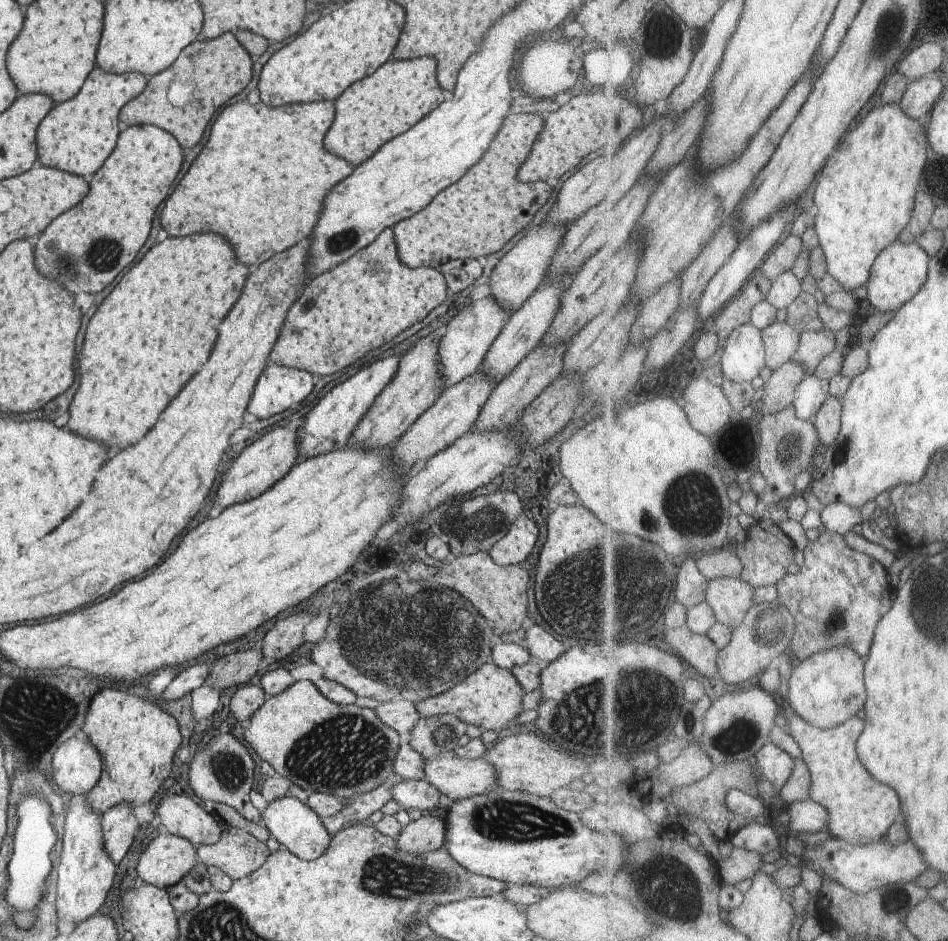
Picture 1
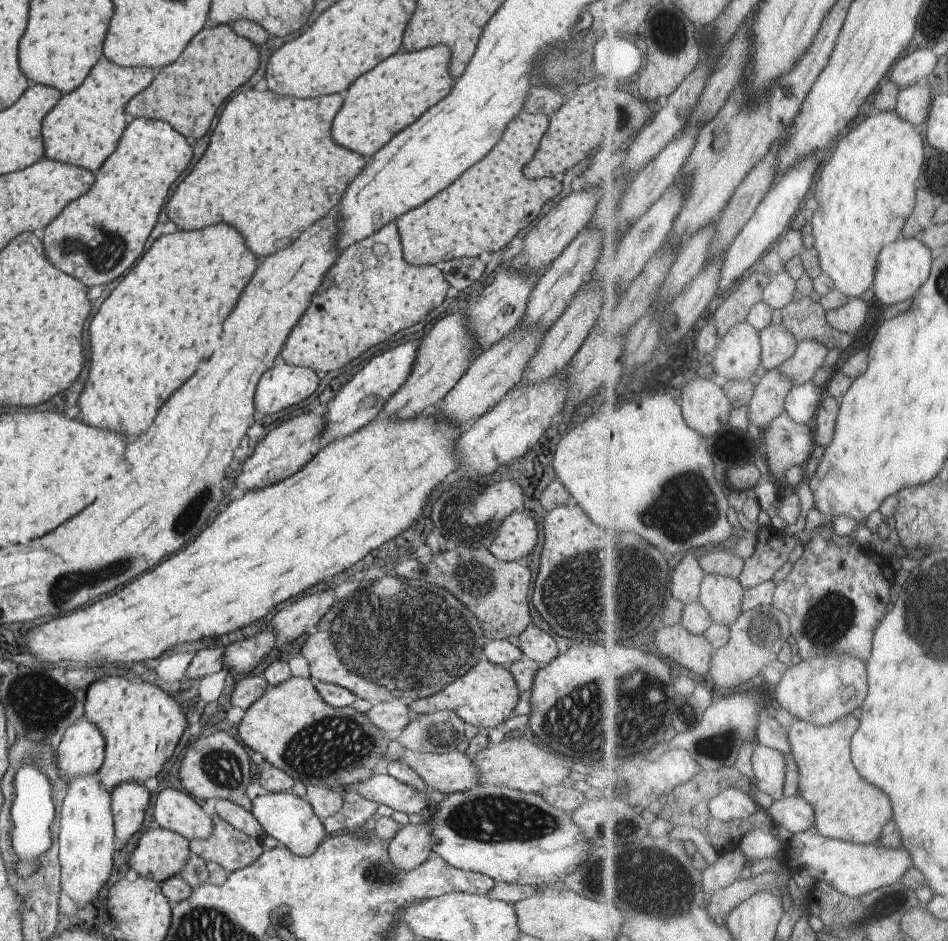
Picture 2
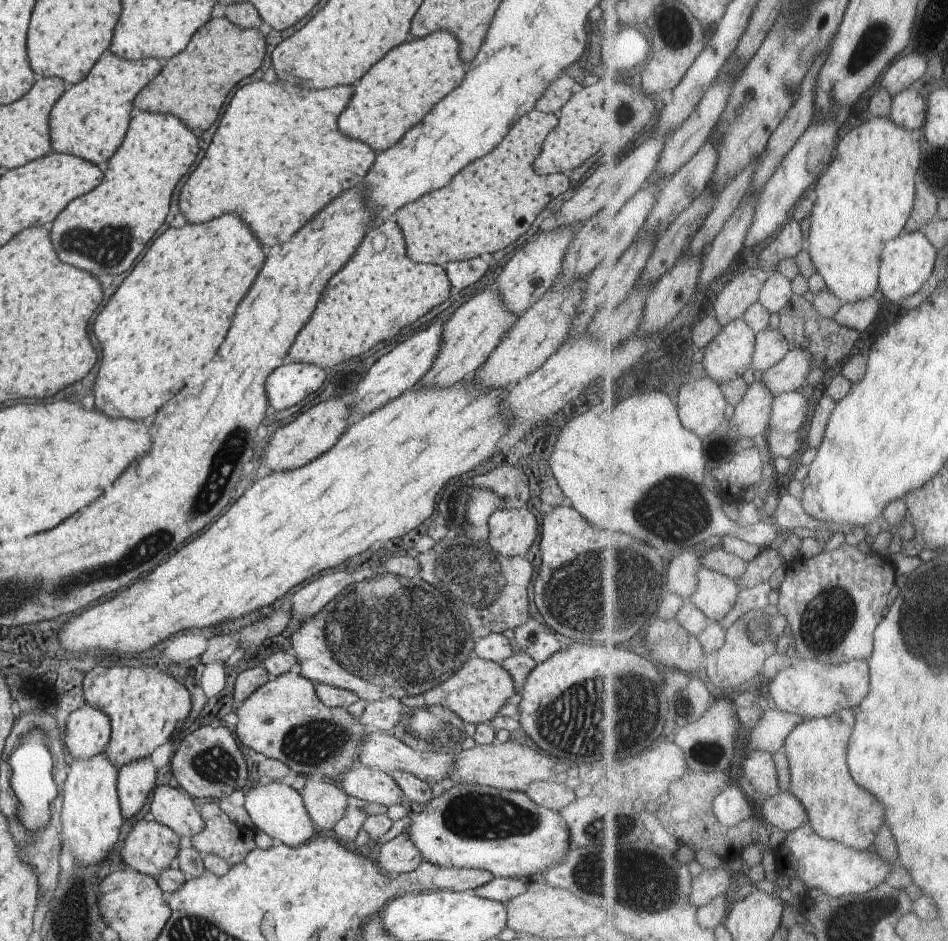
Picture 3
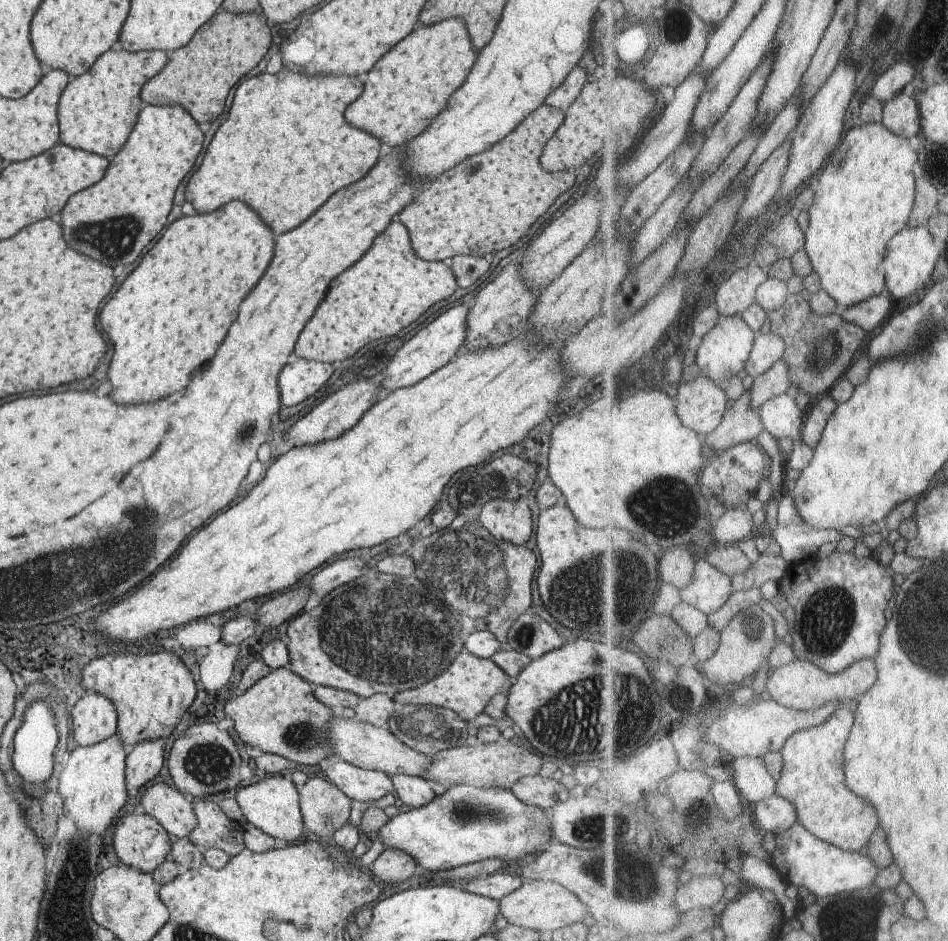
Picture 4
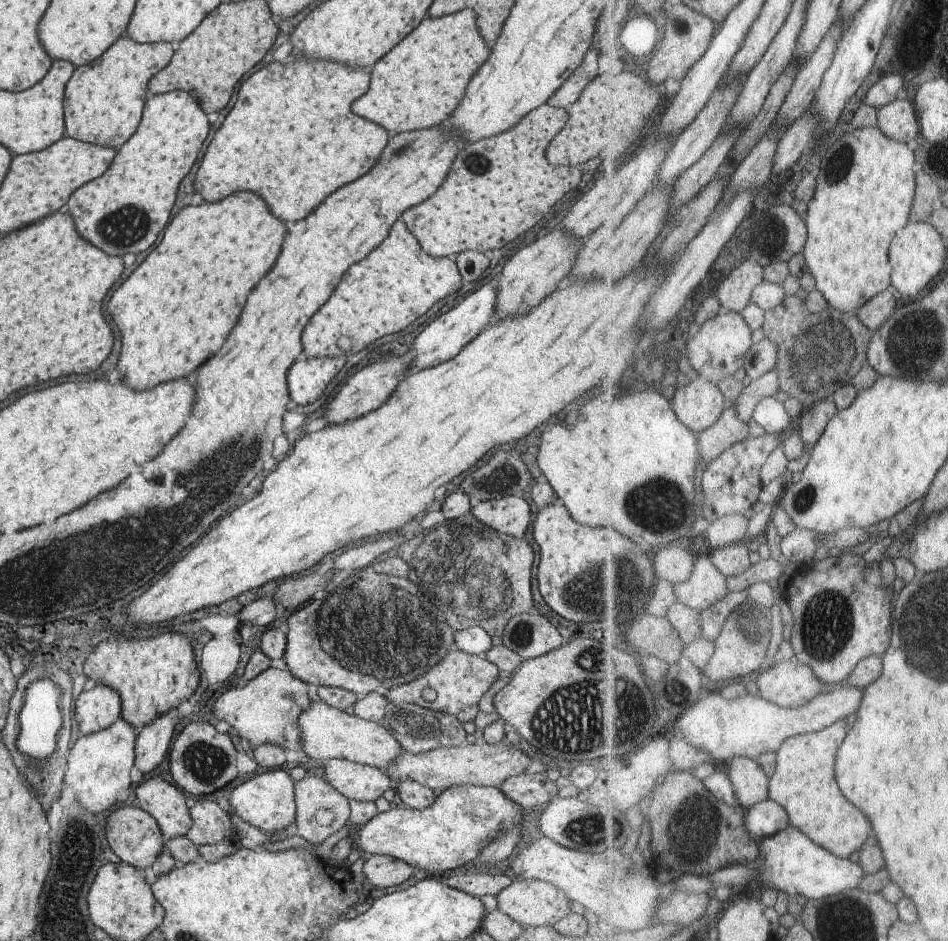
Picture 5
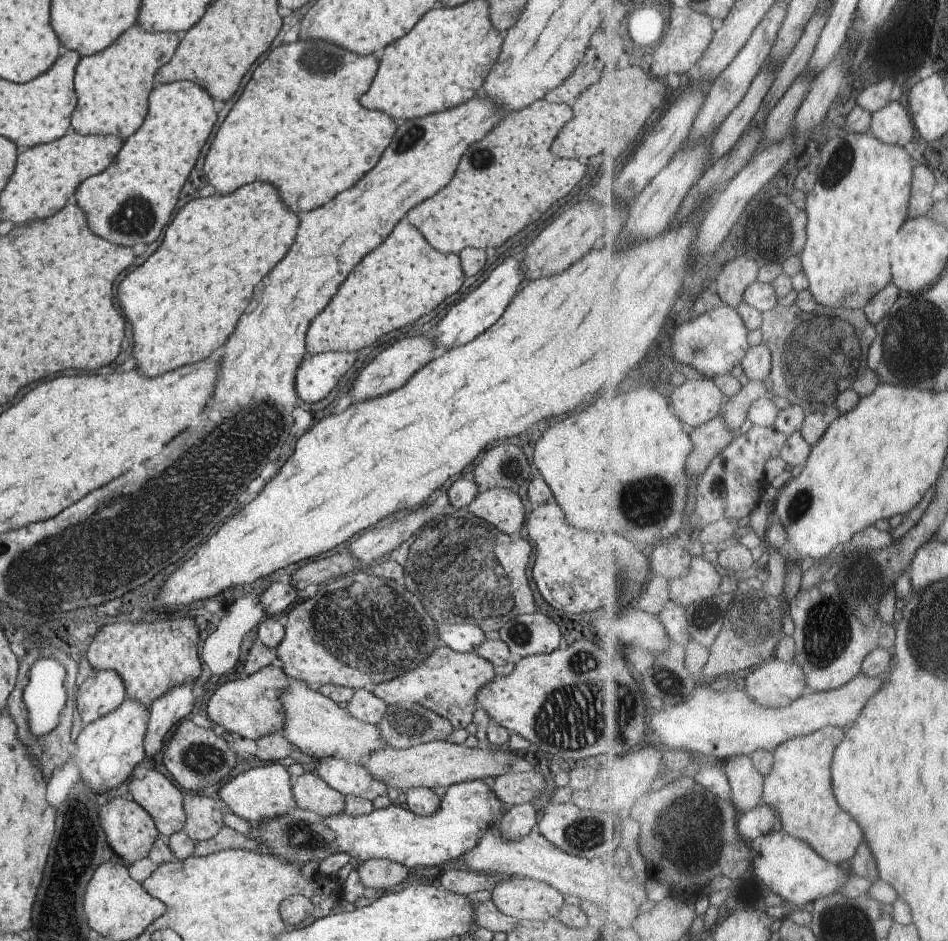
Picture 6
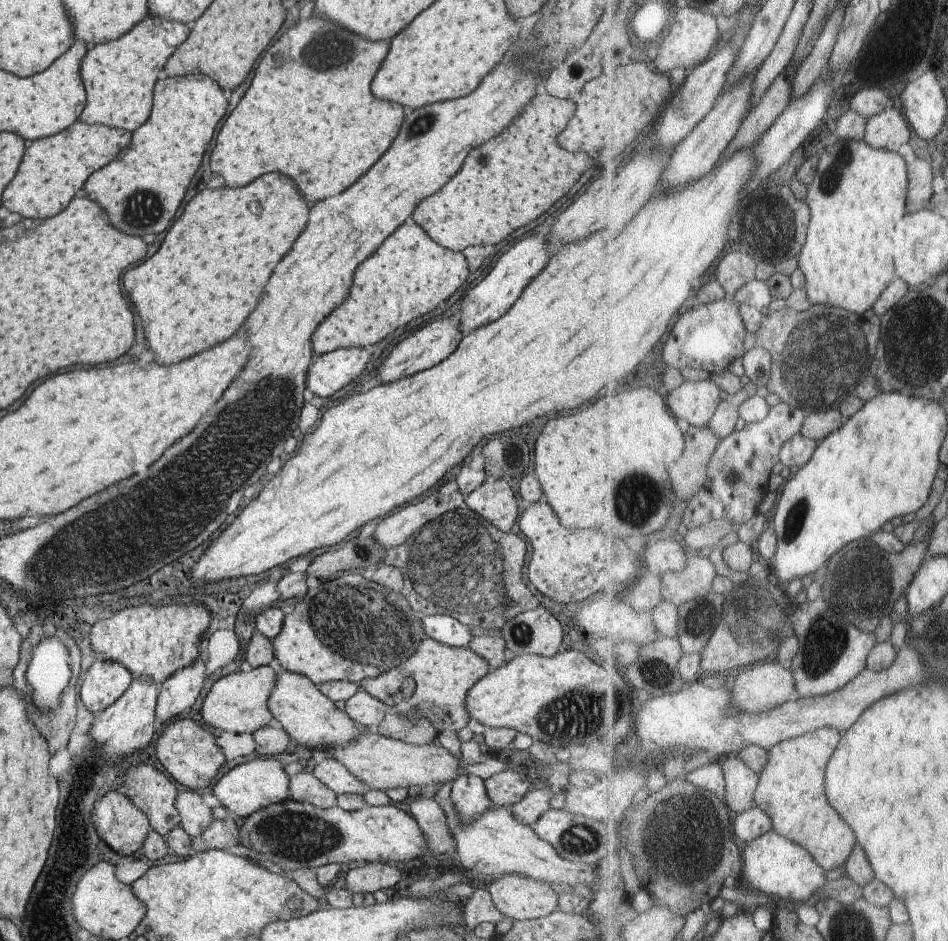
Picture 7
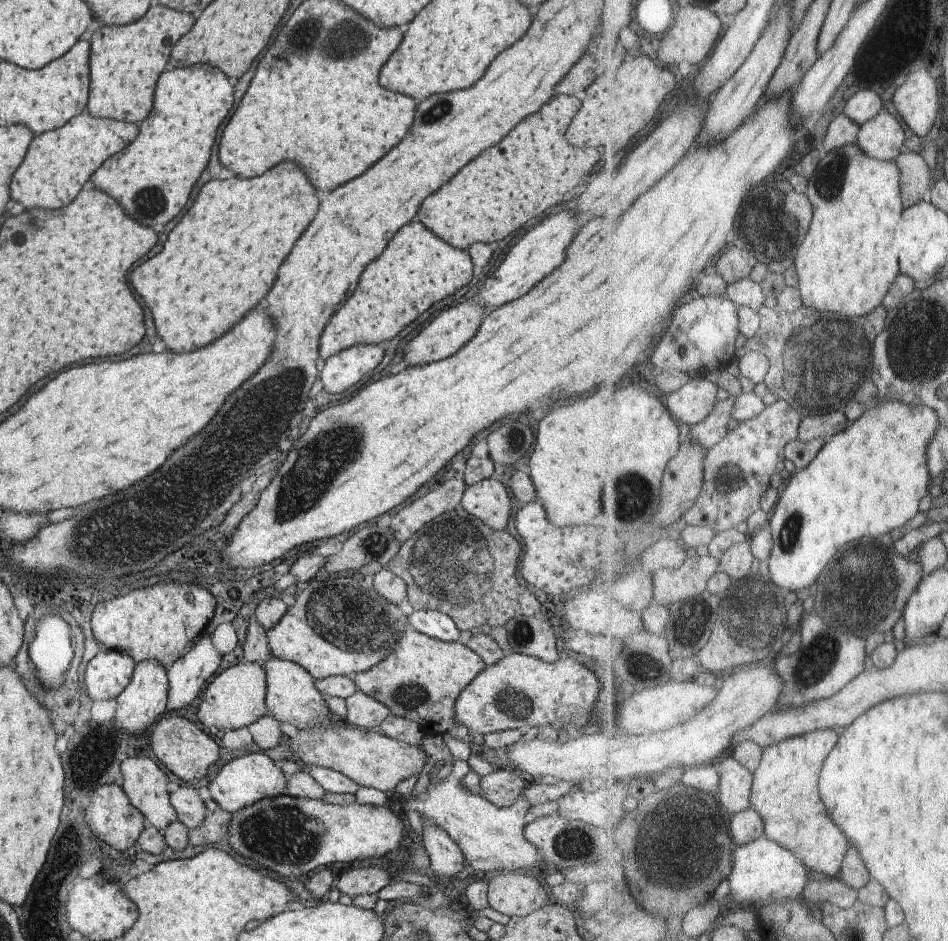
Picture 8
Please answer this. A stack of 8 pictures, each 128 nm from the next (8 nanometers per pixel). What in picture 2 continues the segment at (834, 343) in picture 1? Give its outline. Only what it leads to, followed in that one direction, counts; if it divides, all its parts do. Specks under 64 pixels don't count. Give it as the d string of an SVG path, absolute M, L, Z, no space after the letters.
M803 340L796 356L780 368L782 376L786 374L790 380L794 380L794 386L808 384L822 370L830 352L830 346L822 344L820 340Z

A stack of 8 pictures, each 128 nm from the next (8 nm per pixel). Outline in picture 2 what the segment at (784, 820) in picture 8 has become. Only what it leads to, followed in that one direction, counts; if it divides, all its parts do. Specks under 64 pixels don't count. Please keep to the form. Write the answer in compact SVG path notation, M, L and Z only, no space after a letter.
M853 713L837 724L827 726L795 720L788 733L802 772L802 796L814 804L818 814L817 826L822 835L871 844L882 841L886 826L895 820L896 810L890 794L868 782L854 764L852 740L862 726L858 716L860 713Z

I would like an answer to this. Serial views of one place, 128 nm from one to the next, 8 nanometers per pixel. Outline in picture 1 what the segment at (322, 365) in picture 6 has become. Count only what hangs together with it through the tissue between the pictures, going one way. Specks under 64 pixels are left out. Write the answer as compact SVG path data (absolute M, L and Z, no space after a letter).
M270 364L258 377L246 410L259 419L282 414L308 398L316 381L308 371Z

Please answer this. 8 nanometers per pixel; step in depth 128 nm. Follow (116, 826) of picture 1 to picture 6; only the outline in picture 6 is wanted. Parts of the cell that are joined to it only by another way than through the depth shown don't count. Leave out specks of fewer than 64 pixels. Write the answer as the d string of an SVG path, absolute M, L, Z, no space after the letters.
M190 683L170 689L151 704L148 708L143 744L147 764L154 754L162 750L164 740L170 736L168 732L172 730L172 726L176 726L180 720L184 721L184 718L192 712L192 704L194 704L194 694Z

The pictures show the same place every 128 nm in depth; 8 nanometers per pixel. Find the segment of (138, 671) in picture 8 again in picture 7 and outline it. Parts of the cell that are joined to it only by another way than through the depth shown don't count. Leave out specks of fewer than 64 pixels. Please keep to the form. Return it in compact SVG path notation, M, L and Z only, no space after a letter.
M136 678L130 687L112 704L106 708L88 730L94 744L102 750L102 758L110 762L112 758L124 758L128 754L140 752L152 742L156 727L156 702L160 694L160 686L152 680Z

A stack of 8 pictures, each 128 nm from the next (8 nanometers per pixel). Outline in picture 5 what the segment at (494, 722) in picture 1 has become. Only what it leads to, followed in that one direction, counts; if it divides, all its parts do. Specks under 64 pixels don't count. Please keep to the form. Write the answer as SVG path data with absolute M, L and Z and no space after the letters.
M458 648L450 652L434 668L411 683L388 690L384 696L390 704L401 705L403 702L419 704L435 711L450 713L466 723L474 720L478 714L478 702L488 692L488 688L498 680L499 668L485 656L471 655Z

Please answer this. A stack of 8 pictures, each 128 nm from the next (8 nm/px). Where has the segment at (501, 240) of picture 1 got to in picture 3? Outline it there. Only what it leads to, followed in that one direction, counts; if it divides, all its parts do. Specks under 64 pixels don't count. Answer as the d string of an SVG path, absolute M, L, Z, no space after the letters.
M533 109L510 128L493 152L468 164L446 187L402 206L395 213L396 223L402 230L407 247L406 255L410 260L440 266L451 261L471 260L483 254L493 255L526 234L550 201L570 188L570 178L564 173L538 175L533 168L545 139L557 123L557 114Z

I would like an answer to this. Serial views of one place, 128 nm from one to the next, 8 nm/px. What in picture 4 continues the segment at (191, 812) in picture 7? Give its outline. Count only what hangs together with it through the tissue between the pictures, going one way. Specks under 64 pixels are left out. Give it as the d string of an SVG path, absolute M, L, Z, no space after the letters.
M195 799L193 809L198 826L188 838L203 852L222 849L232 858L246 850L242 824L230 820L219 804L208 799Z

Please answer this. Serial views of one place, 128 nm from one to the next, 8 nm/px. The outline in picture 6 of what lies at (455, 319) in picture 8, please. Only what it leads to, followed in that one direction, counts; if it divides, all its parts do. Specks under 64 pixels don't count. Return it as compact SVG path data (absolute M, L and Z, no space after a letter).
M432 335L414 336L408 339L400 340L393 346L382 351L372 362L365 368L358 371L356 380L352 384L350 396L352 402L362 402L362 400L370 400L376 396L382 396L386 392L392 392L394 388L400 388L402 384L406 384L406 380L422 367L425 367L436 355L435 342Z

